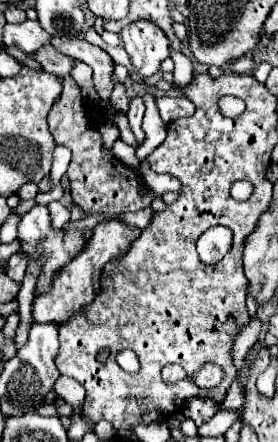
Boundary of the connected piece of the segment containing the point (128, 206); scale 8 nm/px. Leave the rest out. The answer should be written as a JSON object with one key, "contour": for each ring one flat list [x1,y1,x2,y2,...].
{"contour":[[51,44,43,46,37,52,37,56,33,56,33,58,43,66,43,70,49,70,55,76,65,78,65,92,61,94,61,98,53,104,53,108,49,112,49,128,51,128,55,142,61,146,67,146,73,152,71,166,67,170,67,176,71,180,73,202,89,216,93,216,93,214,119,216,119,214,137,212,137,210,149,206,153,194,149,194,149,196,141,194,141,190,145,186,141,180,135,178,135,170,121,164,119,160,115,160,113,154,103,154,101,134,97,128,89,126,89,118,85,116,85,104,81,98,81,90,75,84,75,80,69,76,71,68,73,68,73,60,69,56,61,54,59,50,55,50]]}

